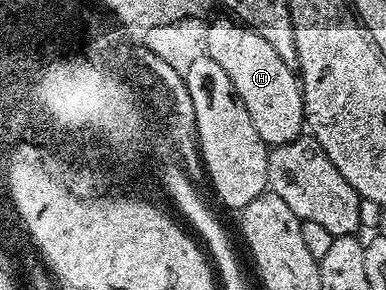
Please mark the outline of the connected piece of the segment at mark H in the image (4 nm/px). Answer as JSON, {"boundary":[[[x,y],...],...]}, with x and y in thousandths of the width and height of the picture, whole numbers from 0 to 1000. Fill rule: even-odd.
{"boundary":[[[583,59],[547,76],[528,103],[534,186],[588,245],[588,272],[598,272],[630,369],[640,369],[640,397],[650,397],[650,424],[661,424],[661,452],[671,452],[689,503],[754,493],[782,469],[793,441],[790,324],[780,317],[772,255],[733,217],[720,179],[661,103],[619,69]]]}

